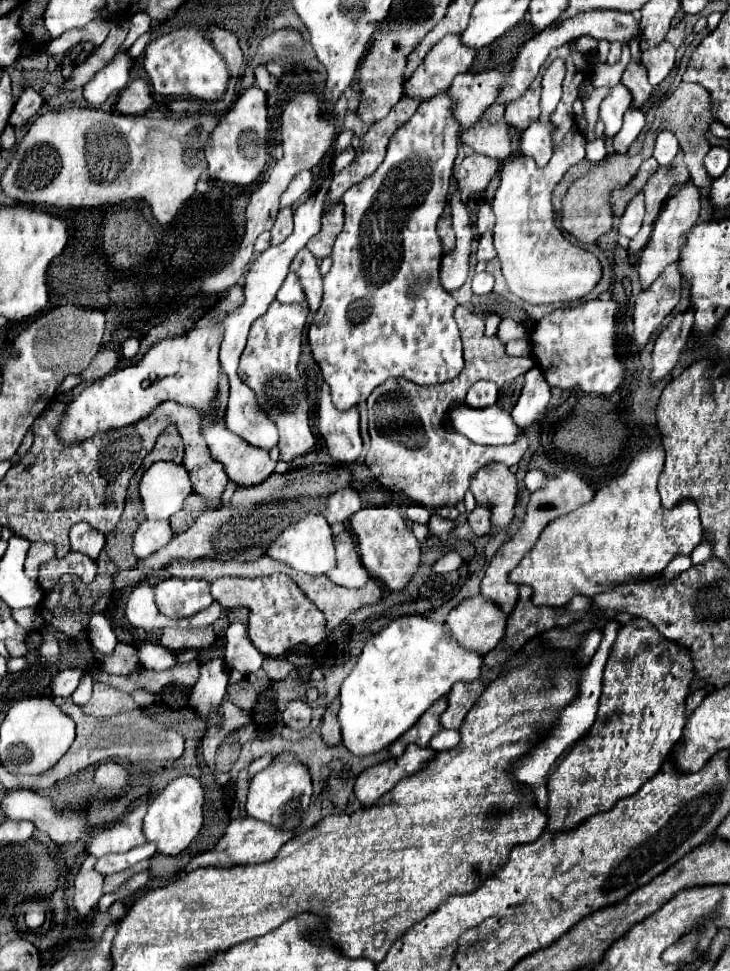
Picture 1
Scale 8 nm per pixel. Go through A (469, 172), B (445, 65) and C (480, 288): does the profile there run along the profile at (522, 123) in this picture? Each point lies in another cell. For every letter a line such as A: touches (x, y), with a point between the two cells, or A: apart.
A: apart
B: apart
C: apart

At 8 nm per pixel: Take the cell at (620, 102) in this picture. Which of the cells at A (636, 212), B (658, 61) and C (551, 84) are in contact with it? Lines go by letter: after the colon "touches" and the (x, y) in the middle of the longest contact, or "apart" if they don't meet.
A: apart
B: apart
C: apart

